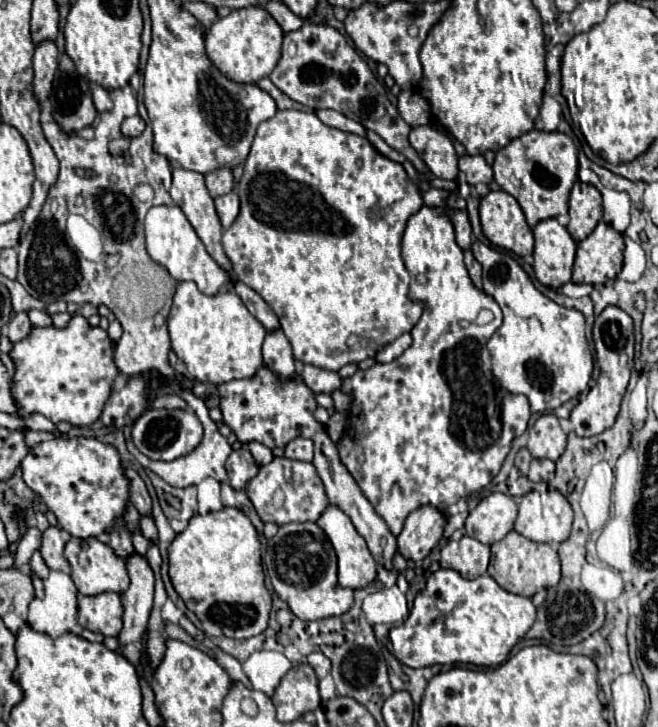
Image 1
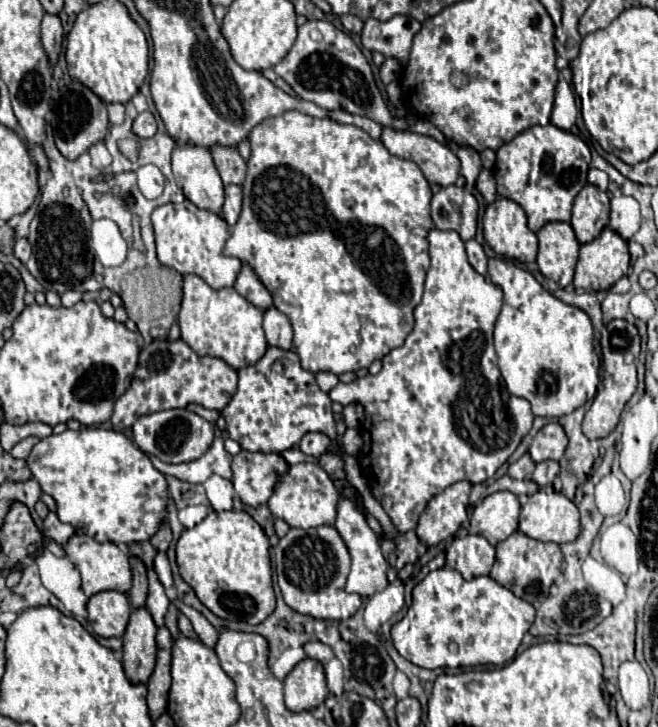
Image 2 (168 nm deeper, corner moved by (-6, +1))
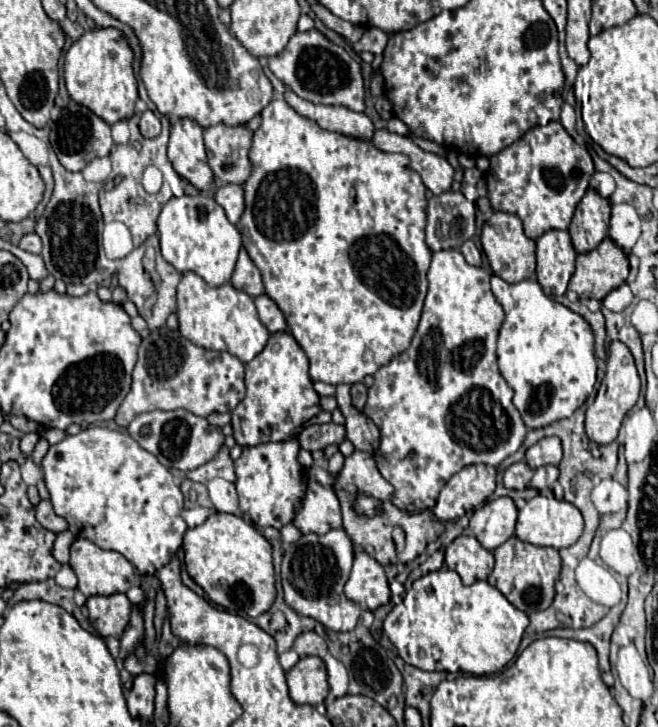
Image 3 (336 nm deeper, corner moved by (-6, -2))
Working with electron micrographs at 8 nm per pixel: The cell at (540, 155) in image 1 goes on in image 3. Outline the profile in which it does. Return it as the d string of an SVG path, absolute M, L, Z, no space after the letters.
M550 121L544 127L530 129L522 139L518 139L518 143L512 143L510 147L502 149L498 155L492 155L490 169L484 173L484 177L486 177L488 199L492 203L492 209L518 215L520 221L524 223L526 237L538 239L550 229L568 229L574 209L588 189L592 173L594 173L594 163L590 153L566 133L560 121Z

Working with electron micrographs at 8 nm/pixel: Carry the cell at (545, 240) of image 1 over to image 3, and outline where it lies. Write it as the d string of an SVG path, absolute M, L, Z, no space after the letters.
M546 231L536 239L536 279L546 295L564 295L574 273L576 251L568 231Z

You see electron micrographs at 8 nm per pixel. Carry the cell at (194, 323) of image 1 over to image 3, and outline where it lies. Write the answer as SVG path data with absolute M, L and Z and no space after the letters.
M192 271L184 273L178 283L178 319L180 333L190 339L194 345L204 349L228 351L236 355L242 363L250 363L266 345L270 333L264 323L258 319L254 301L244 291L232 287L232 283L224 283L222 287L210 287L204 279L198 279Z

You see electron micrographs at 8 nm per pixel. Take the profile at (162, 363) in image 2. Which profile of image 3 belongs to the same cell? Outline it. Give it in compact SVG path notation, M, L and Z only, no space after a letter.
M170 327L150 331L138 349L138 363L132 373L132 389L118 407L114 417L118 427L128 427L130 421L148 411L186 409L194 415L208 417L210 413L232 411L244 395L244 363L228 351L202 349Z

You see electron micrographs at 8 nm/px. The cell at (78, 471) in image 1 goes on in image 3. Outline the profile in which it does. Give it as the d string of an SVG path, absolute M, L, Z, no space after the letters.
M90 427L78 435L70 435L64 441L50 447L44 457L44 479L50 491L54 511L68 521L68 529L74 537L86 537L100 549L112 549L122 553L140 575L156 575L158 567L164 567L180 549L186 533L186 521L182 515L168 515L164 501L174 497L180 511L184 509L184 495L176 477L146 449L142 449L130 435L108 427Z

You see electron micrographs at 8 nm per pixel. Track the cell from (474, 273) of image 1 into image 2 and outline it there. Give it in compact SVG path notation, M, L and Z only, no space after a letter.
M468 240L466 242L466 252L468 252L468 262L472 264L472 268L478 274L482 274L484 278L488 278L488 266L486 266L488 258L484 254L484 248L476 240Z

